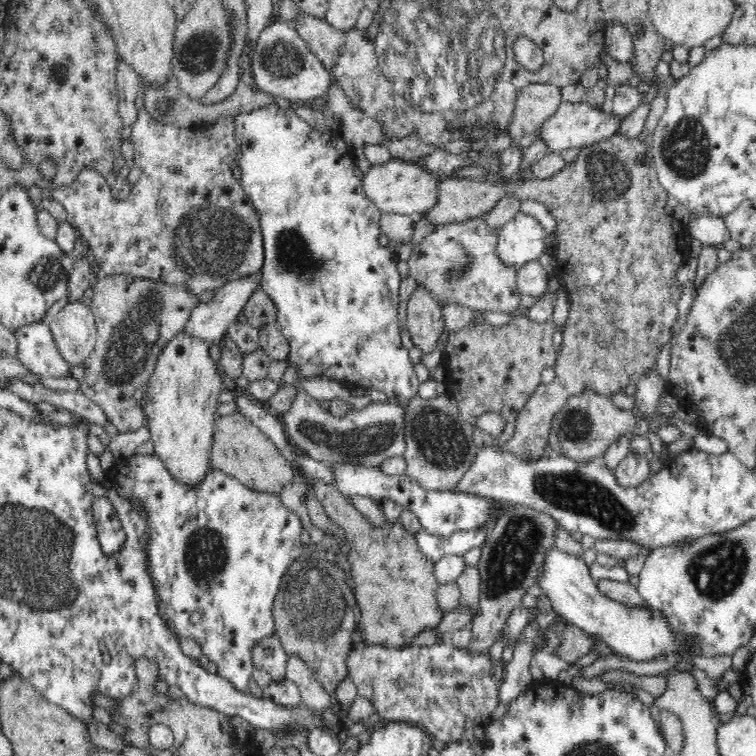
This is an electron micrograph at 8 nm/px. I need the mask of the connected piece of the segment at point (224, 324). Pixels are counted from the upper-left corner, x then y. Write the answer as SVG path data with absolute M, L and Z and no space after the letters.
M250 274L232 282L226 282L226 285L216 290L216 295L208 304L199 303L192 312L191 318L186 323L181 332L188 332L188 335L196 335L204 341L213 343L215 340L226 336L228 327L237 317L243 313L244 306L252 297L253 292L261 287L261 274Z

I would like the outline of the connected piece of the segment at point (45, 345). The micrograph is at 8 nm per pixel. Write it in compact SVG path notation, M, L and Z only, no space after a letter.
M40 322L24 325L15 333L18 340L18 359L32 373L57 379L71 376L71 365L66 362L56 348L49 325Z

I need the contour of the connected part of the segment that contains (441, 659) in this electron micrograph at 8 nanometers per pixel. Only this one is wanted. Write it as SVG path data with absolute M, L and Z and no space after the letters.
M352 636L354 648L347 656L348 676L352 677L357 694L369 700L378 715L392 722L412 722L424 730L434 742L456 742L456 740L476 740L482 744L487 740L486 727L492 722L492 713L498 706L498 688L504 680L505 662L490 659L488 652L471 652L471 648L460 648L449 640L432 646L405 649L363 646Z

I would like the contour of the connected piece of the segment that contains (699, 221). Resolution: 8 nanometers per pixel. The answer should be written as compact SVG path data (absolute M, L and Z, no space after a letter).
M695 215L686 227L691 238L698 239L702 245L722 248L725 243L731 242L724 217Z

